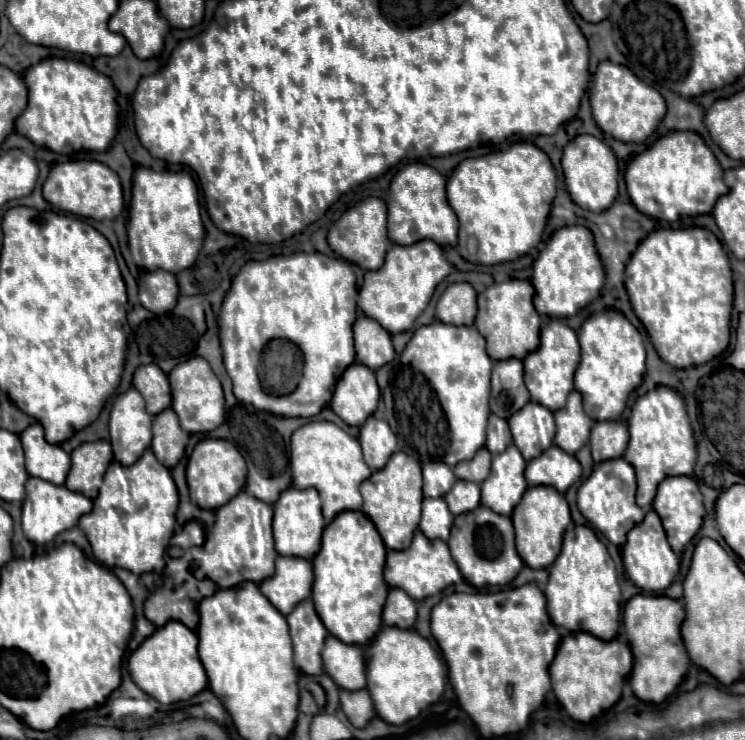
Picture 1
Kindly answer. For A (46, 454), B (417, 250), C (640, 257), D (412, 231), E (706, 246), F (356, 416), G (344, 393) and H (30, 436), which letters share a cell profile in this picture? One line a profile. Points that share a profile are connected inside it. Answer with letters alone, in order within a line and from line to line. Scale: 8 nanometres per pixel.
A H
B
C E
D
F G

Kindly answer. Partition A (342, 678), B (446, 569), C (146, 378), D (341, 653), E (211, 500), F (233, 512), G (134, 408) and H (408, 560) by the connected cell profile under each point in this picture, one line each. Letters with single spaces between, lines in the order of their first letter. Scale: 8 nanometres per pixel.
A D
B H
C
E
F
G

